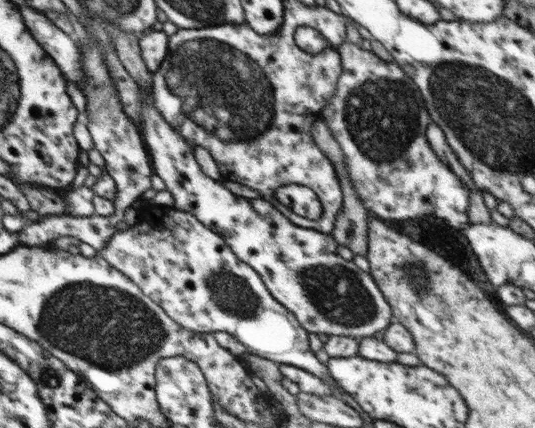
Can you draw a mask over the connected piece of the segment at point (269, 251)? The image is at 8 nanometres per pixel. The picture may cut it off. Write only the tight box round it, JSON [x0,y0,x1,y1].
[139,86,395,339]

